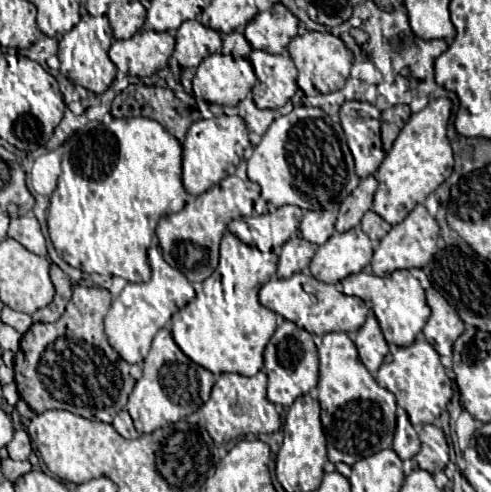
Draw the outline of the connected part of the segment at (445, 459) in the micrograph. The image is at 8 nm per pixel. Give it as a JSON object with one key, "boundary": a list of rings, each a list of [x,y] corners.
{"boundary":[[[425,425],[419,433],[421,437],[421,451],[415,455],[415,461],[421,469],[429,471],[431,475],[437,471],[443,471],[449,463],[449,447],[445,441],[445,435],[441,427]]]}

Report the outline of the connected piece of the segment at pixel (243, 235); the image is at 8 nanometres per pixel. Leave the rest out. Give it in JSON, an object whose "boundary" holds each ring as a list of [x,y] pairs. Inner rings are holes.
{"boundary":[[[235,219],[235,221],[231,221],[231,223],[229,223],[229,231],[231,231],[231,233],[237,237],[237,239],[241,239],[243,243],[253,245],[251,231],[249,231],[249,227],[247,227],[247,223],[245,223],[243,219]]]}

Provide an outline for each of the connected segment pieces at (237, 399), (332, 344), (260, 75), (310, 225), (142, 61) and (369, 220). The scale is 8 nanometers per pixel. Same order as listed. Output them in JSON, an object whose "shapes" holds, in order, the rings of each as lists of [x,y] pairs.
{"shapes":[[[[259,371],[253,377],[243,377],[237,373],[221,373],[213,385],[211,399],[188,417],[191,424],[209,431],[215,443],[229,443],[247,433],[261,433],[261,417],[263,417],[263,433],[275,433],[281,427],[281,417],[275,405],[265,395],[267,375]]],[[[327,333],[319,345],[319,403],[321,423],[327,437],[329,461],[353,465],[377,451],[389,449],[395,433],[395,397],[379,387],[361,363],[355,343],[347,333]]],[[[253,51],[251,65],[257,73],[257,85],[253,87],[253,101],[259,109],[277,109],[283,107],[297,91],[297,67],[287,53],[267,53],[267,51]]],[[[305,211],[299,231],[309,243],[323,245],[335,231],[335,215],[331,211]]],[[[143,29],[137,31],[131,39],[114,39],[108,55],[119,71],[137,77],[147,77],[167,67],[173,47],[175,39],[171,33]]],[[[367,211],[361,219],[361,229],[373,239],[373,241],[379,241],[383,239],[383,235],[389,233],[391,225],[387,221],[383,221],[375,211]]]]}

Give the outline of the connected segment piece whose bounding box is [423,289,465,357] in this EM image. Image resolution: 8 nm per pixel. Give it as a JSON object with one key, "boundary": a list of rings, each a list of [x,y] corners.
{"boundary":[[[427,291],[427,305],[431,307],[431,317],[423,329],[423,335],[439,355],[449,357],[453,343],[463,333],[465,325],[459,319],[457,311],[443,299],[443,295],[439,295],[439,291]]]}

